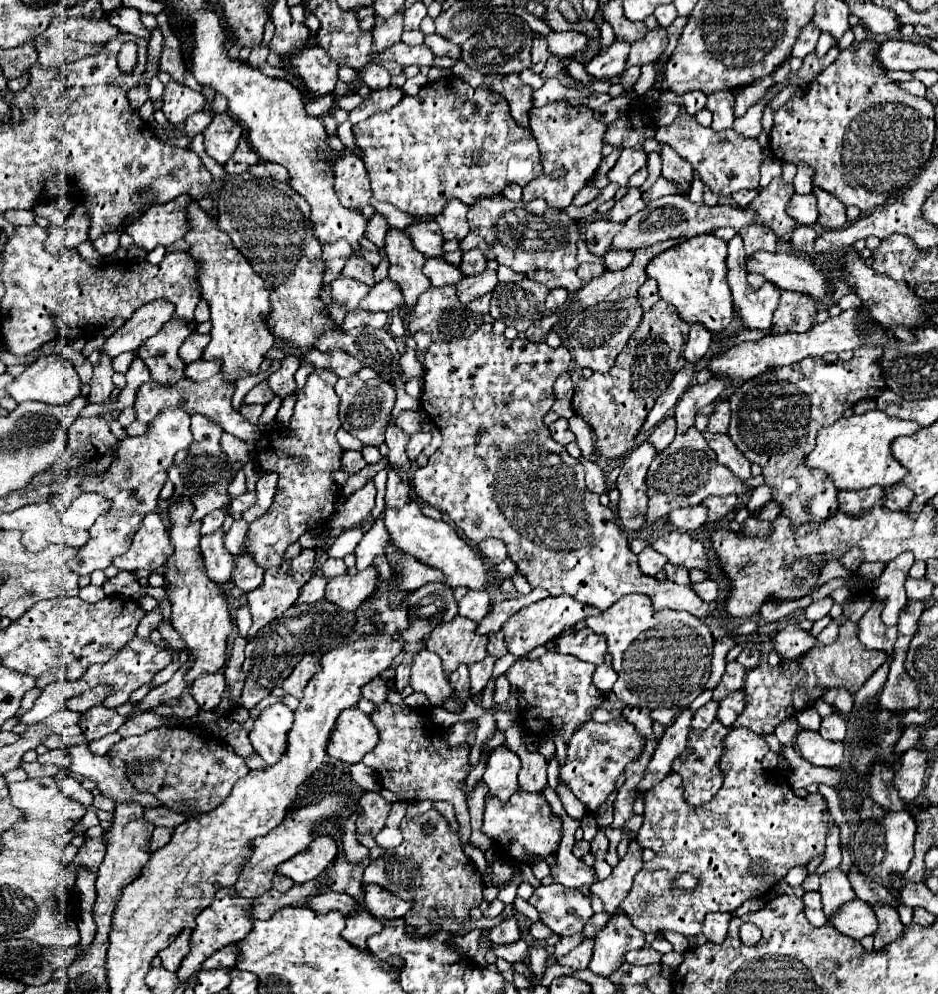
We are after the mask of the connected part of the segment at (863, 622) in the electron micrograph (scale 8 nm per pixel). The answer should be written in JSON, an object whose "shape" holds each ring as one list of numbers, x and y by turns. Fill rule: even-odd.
{"shape":[[876,598,876,602,866,610,866,614,858,622,858,638,868,648,892,654,894,642,898,637,897,626,886,626,880,620,880,614,882,614,882,602]]}

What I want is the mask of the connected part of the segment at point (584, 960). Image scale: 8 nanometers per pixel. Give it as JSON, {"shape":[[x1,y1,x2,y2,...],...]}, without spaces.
{"shape":[[586,938,570,954,558,958,558,962,562,966,572,966,574,970,578,970,578,968,586,968,588,962,590,962,590,958,592,958,592,938]]}

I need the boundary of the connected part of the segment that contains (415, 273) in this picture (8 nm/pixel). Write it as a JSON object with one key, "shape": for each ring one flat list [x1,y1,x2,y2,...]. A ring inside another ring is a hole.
{"shape":[[392,226,386,232,384,252,390,260,388,278,392,278,402,288,406,314,410,314,418,296,430,288,428,278,422,274,426,258,412,246,412,240,402,230,396,230]]}

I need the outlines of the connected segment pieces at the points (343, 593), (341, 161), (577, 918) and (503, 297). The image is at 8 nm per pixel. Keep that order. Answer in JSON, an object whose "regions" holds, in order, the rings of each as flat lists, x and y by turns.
{"regions":[[[368,566,366,570,354,574,354,576,336,576,326,586,326,600,336,604,342,610,358,610,364,606,368,598,376,592,378,586,378,570,374,566]],[[344,150,344,156,336,160,334,170,334,186,336,194,340,198,340,204,348,210,360,210,364,218,374,216,374,206,370,204,372,190,370,180,364,168,364,162,360,158,354,158,350,150]],[[562,884,538,886,530,896,530,904,538,910,540,920,560,936,574,936,594,914,590,900,574,888]],[[530,278,520,282,500,282,492,292,490,316,502,320,506,326,514,326,518,332,526,332,538,318,546,316,546,296,548,288]]]}

